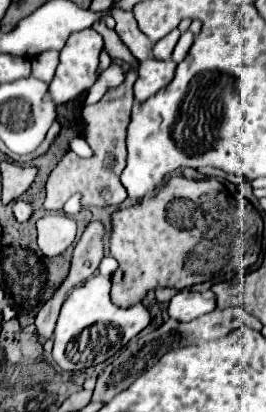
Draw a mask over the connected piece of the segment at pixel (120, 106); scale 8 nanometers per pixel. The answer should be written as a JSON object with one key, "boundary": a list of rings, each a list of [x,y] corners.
{"boundary":[[[129,69],[123,85],[107,91],[99,103],[83,109],[85,141],[91,145],[93,157],[81,159],[73,151],[65,153],[65,157],[57,163],[57,167],[51,171],[51,175],[47,179],[47,193],[45,193],[45,201],[43,201],[45,209],[51,209],[51,211],[61,209],[73,193],[83,195],[83,205],[95,205],[95,207],[121,205],[127,199],[125,187],[121,185],[119,177],[121,177],[121,171],[125,169],[125,161],[127,161],[125,133],[127,133],[131,109],[133,109],[135,81],[137,81],[137,69]]]}

